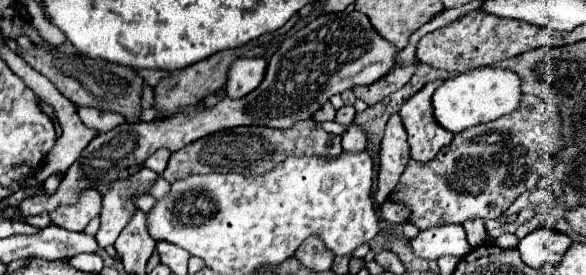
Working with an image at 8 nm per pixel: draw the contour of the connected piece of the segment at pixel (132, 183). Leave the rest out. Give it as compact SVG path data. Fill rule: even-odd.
M143 167L141 171L129 175L123 181L113 181L109 187L101 193L103 195L103 209L101 209L101 225L95 235L99 247L113 245L119 233L123 231L123 225L131 219L131 213L135 213L131 197L139 193L147 193L153 185L157 173L151 173L151 169Z

